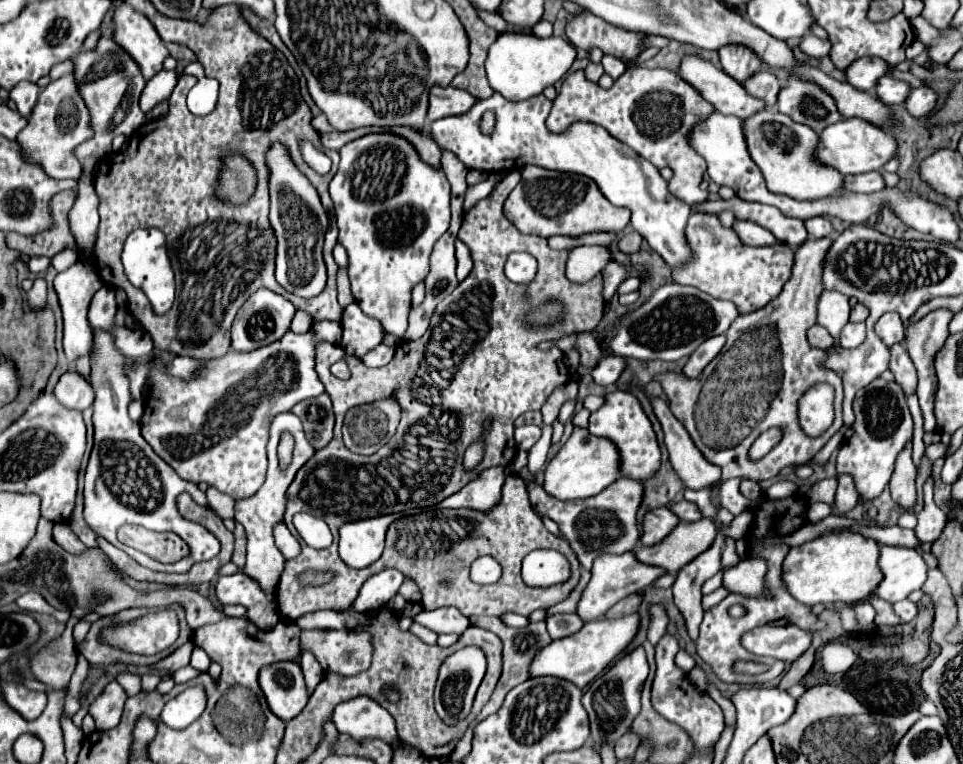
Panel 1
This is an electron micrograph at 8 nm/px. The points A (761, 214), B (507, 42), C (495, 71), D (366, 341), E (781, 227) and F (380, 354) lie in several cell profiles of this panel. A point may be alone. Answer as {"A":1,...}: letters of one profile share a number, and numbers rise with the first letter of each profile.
{"A":1,"B":2,"C":2,"D":3,"E":1,"F":4}

